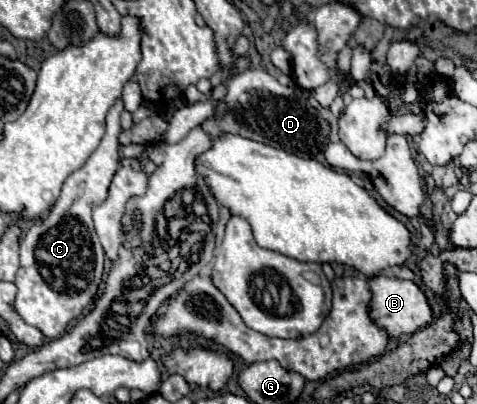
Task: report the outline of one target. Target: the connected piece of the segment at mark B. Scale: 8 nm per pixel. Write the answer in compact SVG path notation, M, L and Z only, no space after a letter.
M376 276L368 280L370 290L372 290L372 300L370 300L370 316L372 320L386 328L386 332L392 338L398 336L410 336L422 326L428 326L432 322L432 308L426 298L426 294L412 282L412 280L400 280L400 278L388 278L388 276Z

